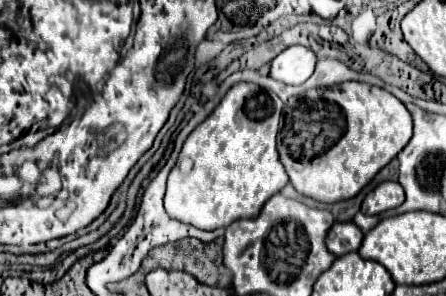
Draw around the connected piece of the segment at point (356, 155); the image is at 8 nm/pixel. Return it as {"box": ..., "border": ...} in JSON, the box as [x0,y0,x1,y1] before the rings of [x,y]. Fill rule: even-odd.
{"box":[278,81,412,203],"border":[[[348,81],[338,87],[310,89],[302,97],[290,97],[284,105],[282,125],[278,131],[278,153],[280,161],[290,177],[294,189],[306,197],[324,203],[336,203],[350,199],[362,191],[372,177],[386,167],[410,141],[412,137],[412,117],[404,103],[394,95],[376,85]]]}

